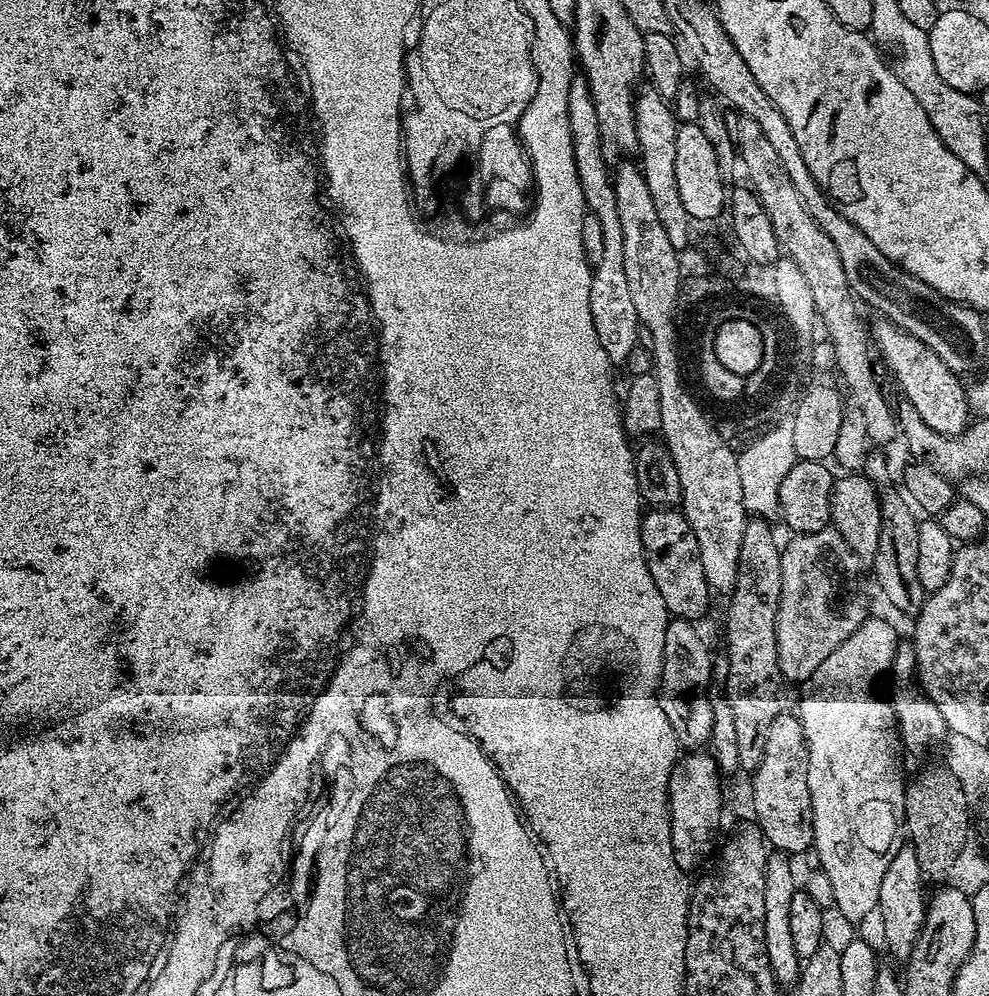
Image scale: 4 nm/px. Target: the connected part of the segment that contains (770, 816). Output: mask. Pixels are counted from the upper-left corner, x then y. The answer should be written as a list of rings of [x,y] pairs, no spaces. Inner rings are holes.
[[[781,714],[775,722],[768,727],[768,734],[763,739],[764,757],[760,759],[760,765],[751,773],[752,780],[752,808],[756,811],[755,823],[760,825],[764,832],[764,838],[775,851],[785,854],[792,852],[804,852],[813,847],[812,835],[812,803],[810,802],[810,782],[808,781],[808,747],[806,746],[806,734],[800,725],[799,715]]]

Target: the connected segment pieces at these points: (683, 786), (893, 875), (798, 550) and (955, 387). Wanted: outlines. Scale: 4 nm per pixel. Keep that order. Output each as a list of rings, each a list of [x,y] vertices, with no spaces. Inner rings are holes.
[[[692,750],[681,755],[672,768],[668,783],[670,838],[674,862],[678,862],[682,869],[696,868],[708,855],[713,855],[717,843],[716,827],[720,824],[720,807],[724,804],[724,792],[720,789],[720,783],[722,777],[716,759],[704,750]]]
[[[904,842],[897,847],[894,858],[890,858],[890,867],[886,869],[886,875],[882,877],[882,890],[878,890],[878,917],[880,916],[880,928],[884,931],[884,944],[888,952],[899,962],[907,962],[914,950],[914,942],[924,925],[924,909],[926,907],[926,892],[924,896],[924,883],[926,877],[922,866],[918,866],[918,854],[914,854],[911,843]]]
[[[832,526],[817,532],[802,532],[791,537],[789,544],[783,545],[780,557],[782,558],[782,594],[778,602],[778,616],[776,618],[776,642],[778,666],[780,675],[785,681],[800,680],[806,682],[862,626],[862,622],[869,619],[868,600],[858,593],[852,592],[848,580],[840,567],[850,560],[850,549],[843,538]]]
[[[877,319],[877,324],[870,328],[870,340],[880,351],[886,367],[892,371],[898,387],[904,391],[903,399],[914,410],[918,410],[918,418],[930,426],[930,430],[938,430],[938,434],[956,436],[964,431],[970,423],[970,409],[968,407],[968,395],[965,385],[960,385],[961,377],[934,354],[928,346],[918,342],[906,330],[891,324],[889,320]]]

